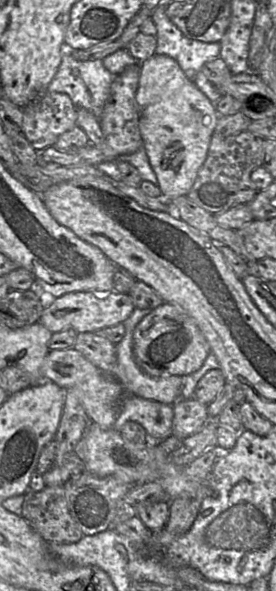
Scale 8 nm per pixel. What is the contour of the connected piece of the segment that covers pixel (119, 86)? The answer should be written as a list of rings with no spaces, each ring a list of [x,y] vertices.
[[[140,64],[128,66],[116,75],[111,84],[109,98],[99,119],[100,129],[104,138],[103,145],[95,147],[92,144],[88,144],[75,152],[62,152],[51,146],[38,152],[41,158],[46,163],[55,163],[62,166],[97,166],[102,162],[115,161],[120,155],[136,152],[143,145],[139,130],[138,106],[135,98],[140,69]]]

